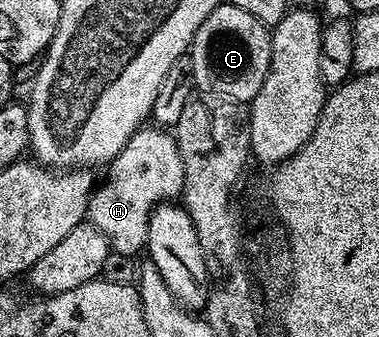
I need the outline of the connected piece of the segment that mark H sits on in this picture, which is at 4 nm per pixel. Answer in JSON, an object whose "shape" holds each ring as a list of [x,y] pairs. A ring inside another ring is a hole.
{"shape":[[[154,124],[143,125],[108,163],[106,172],[106,179],[95,185],[90,196],[86,209],[88,220],[104,232],[113,253],[141,255],[140,252],[146,250],[150,213],[163,202],[174,202],[182,197],[186,173],[178,139],[169,129]]]}

